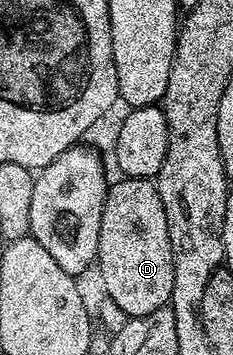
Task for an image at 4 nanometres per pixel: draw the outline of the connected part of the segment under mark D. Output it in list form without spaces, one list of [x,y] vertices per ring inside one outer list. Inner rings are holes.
[[[122,176],[120,180],[114,185],[112,182],[105,195],[95,264],[102,268],[109,296],[130,319],[151,315],[169,305],[173,293],[173,252],[167,235],[167,211],[163,211],[163,199],[159,199],[156,184],[148,177]]]

